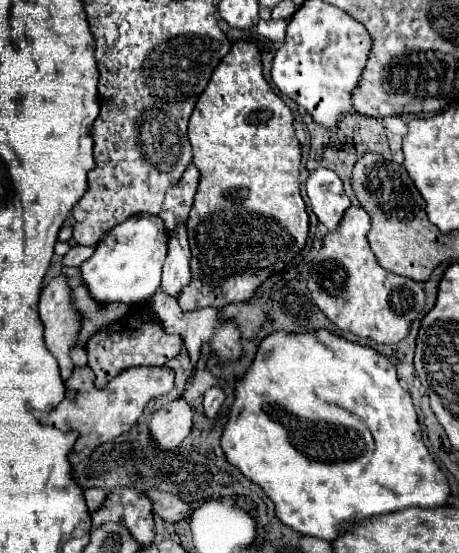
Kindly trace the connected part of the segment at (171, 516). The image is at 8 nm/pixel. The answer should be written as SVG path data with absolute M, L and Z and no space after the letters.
M148 490L146 496L152 500L152 512L160 516L164 522L180 522L188 514L190 506L174 494L160 492L160 490Z

